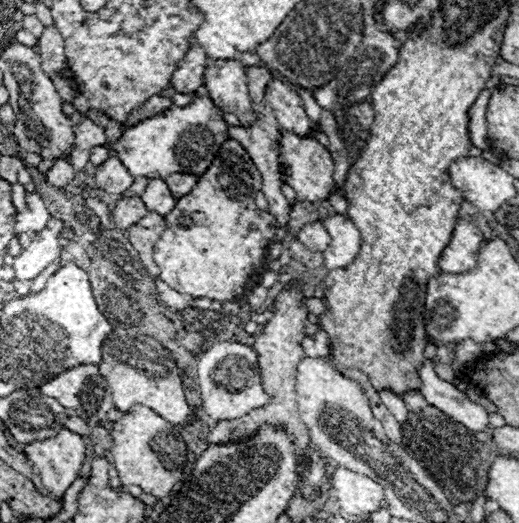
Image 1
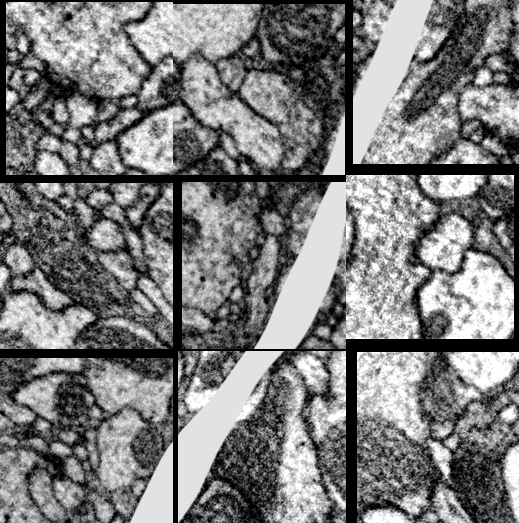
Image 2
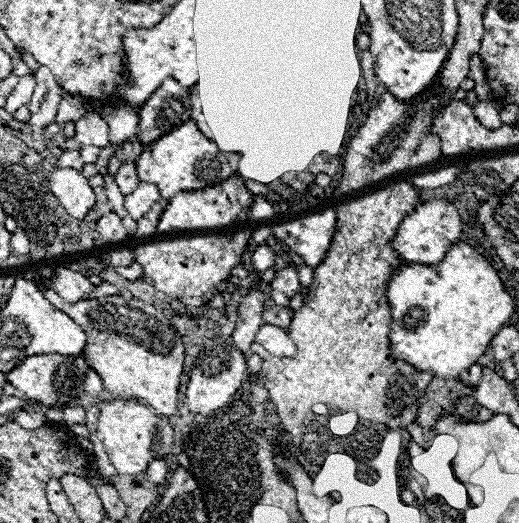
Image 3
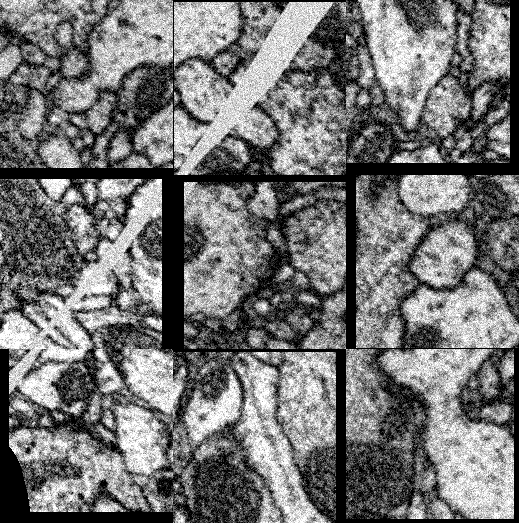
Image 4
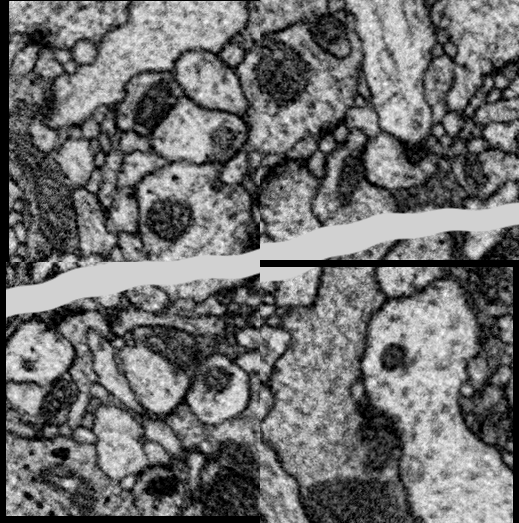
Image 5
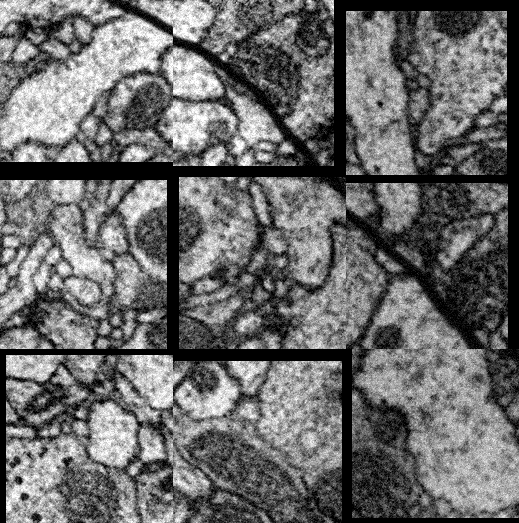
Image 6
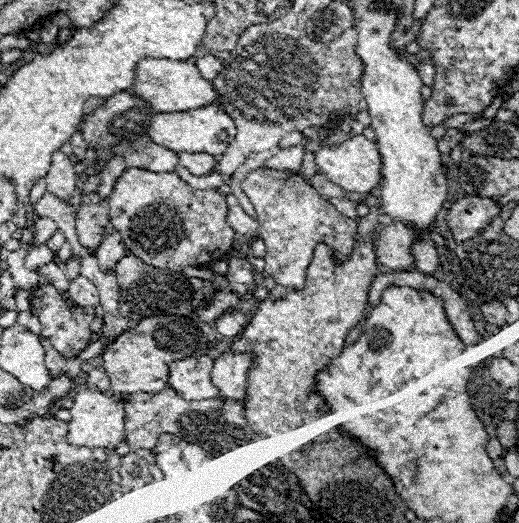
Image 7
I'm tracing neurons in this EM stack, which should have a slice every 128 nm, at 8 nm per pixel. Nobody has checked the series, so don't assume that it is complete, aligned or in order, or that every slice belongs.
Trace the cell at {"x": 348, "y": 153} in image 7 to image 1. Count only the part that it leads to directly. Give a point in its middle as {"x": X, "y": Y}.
{"x": 487, "y": 186}

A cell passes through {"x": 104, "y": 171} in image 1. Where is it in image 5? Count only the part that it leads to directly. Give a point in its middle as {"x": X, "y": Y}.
{"x": 130, "y": 143}

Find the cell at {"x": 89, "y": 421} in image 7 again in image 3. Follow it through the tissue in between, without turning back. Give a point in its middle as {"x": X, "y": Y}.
{"x": 132, "y": 433}

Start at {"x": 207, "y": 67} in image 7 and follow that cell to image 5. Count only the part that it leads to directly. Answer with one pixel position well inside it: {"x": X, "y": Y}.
{"x": 233, "y": 53}

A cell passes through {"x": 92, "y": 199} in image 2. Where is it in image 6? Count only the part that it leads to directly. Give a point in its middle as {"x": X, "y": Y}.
{"x": 68, "y": 221}

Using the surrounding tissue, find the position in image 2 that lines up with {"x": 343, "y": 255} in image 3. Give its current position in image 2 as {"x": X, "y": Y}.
{"x": 359, "y": 267}

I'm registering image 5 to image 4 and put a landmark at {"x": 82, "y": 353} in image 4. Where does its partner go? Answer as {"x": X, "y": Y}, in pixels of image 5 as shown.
{"x": 77, "y": 366}

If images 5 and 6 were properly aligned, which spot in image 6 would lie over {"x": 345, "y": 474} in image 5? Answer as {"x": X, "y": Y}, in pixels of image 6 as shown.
{"x": 361, "y": 434}

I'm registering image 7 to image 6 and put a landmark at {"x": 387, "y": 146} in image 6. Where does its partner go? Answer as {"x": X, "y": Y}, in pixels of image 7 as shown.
{"x": 404, "y": 122}

